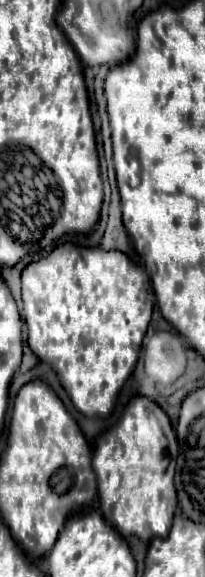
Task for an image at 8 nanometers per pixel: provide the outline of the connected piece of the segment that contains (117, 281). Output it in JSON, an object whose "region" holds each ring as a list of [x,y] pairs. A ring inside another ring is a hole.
{"region":[[[66,242],[22,270],[22,300],[32,352],[58,372],[62,386],[84,416],[110,414],[116,394],[138,362],[142,338],[152,316],[154,294],[146,270],[134,264],[124,252],[102,250],[100,246],[78,248]]]}

